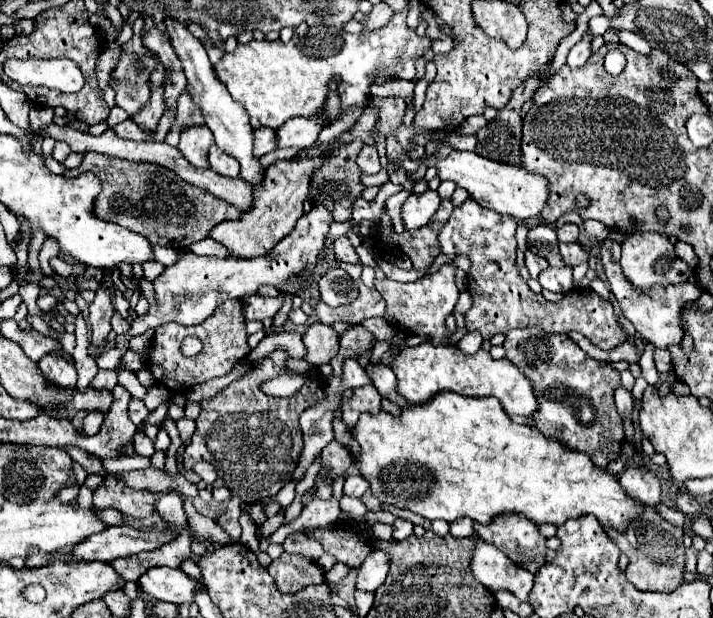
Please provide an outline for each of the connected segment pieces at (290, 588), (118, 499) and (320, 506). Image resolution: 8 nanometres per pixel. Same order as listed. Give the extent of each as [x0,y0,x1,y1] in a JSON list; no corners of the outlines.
[[267,552,325,594],[93,474,159,520],[259,500,341,552]]

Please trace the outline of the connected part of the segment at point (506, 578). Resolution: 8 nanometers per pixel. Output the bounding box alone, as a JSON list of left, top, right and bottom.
[471,540,533,602]

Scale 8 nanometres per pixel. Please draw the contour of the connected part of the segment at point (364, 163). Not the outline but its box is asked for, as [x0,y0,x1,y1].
[357,146,381,174]

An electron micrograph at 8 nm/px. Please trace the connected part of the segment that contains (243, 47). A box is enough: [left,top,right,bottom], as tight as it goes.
[213,12,433,130]

